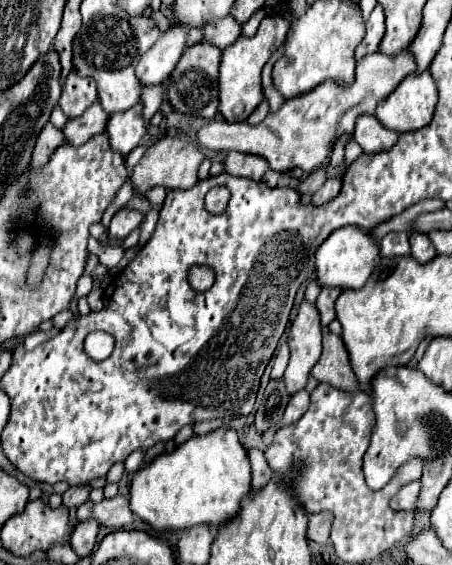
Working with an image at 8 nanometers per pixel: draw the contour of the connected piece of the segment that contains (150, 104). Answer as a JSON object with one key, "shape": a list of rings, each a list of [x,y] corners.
{"shape":[[[154,86],[154,88],[146,88],[142,90],[142,104],[144,104],[144,116],[146,116],[146,128],[150,130],[150,118],[158,112],[160,102],[162,102],[162,94],[164,94],[164,86]]]}

